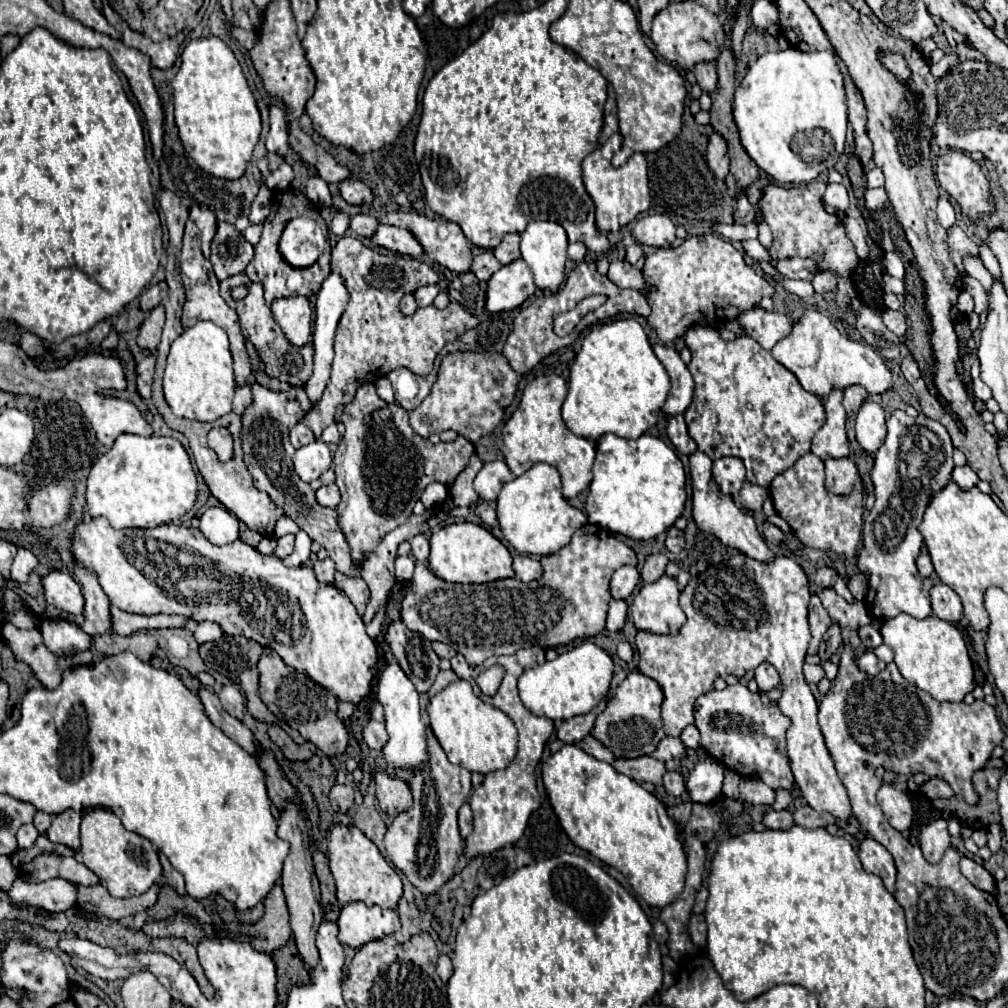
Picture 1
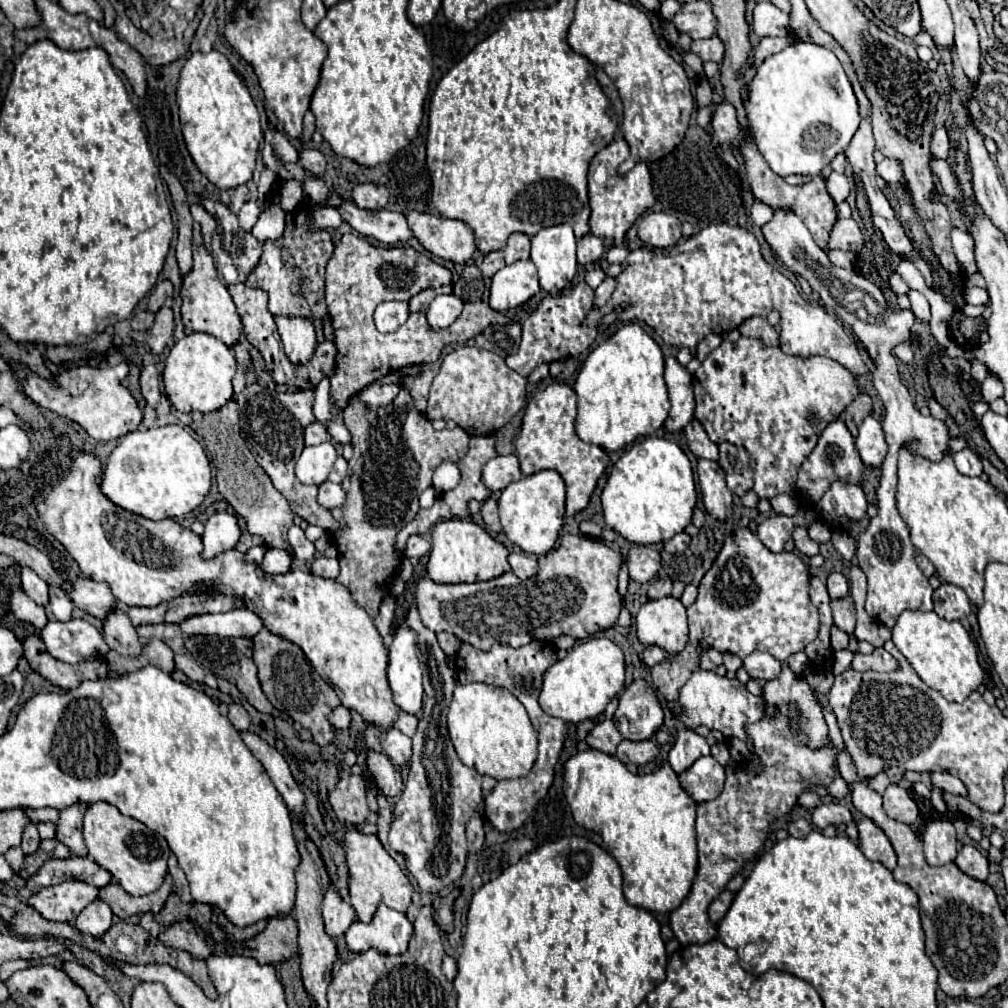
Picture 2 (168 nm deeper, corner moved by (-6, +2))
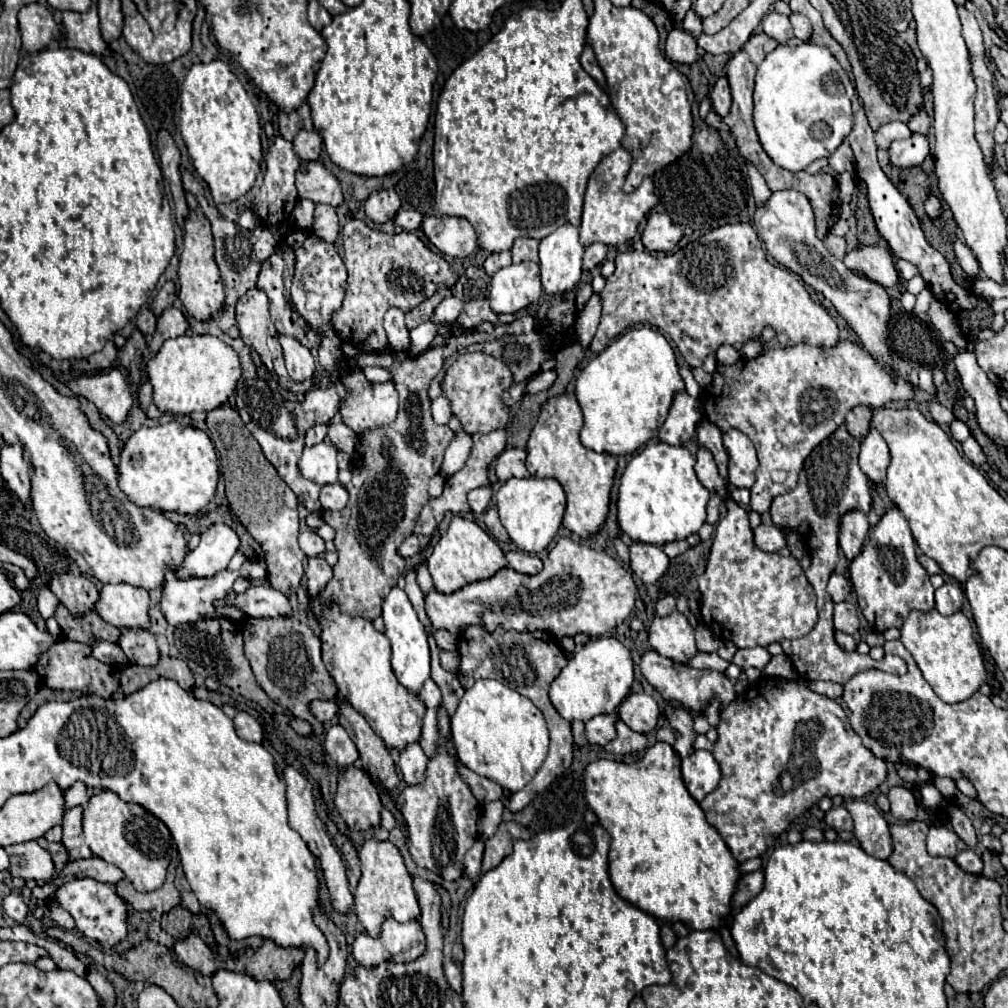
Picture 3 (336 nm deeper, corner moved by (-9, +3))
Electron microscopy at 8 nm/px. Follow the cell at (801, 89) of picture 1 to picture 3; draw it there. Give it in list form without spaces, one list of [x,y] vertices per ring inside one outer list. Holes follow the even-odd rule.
[[[801,43],[797,47],[779,45],[757,67],[755,91],[753,91],[753,101],[755,101],[753,121],[765,153],[779,167],[787,171],[803,171],[815,159],[829,157],[841,145],[841,141],[851,133],[853,129],[851,95],[845,89],[843,79],[845,71],[837,63],[837,59],[829,53],[829,49],[813,43]]]

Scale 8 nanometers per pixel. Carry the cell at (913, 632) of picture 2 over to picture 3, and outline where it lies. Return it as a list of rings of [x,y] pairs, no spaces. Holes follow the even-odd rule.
[[[937,609],[911,611],[901,627],[901,643],[913,655],[925,681],[945,703],[961,703],[985,683],[987,671],[983,657],[973,637],[973,627],[961,611],[949,617],[941,615]]]

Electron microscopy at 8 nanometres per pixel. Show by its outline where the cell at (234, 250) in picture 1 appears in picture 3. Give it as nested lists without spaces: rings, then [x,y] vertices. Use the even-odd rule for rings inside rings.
[[[181,167],[181,181],[185,191],[191,191],[195,197],[199,197],[199,205],[203,209],[203,213],[207,215],[207,219],[213,225],[213,245],[215,245],[215,263],[219,267],[221,273],[221,281],[225,287],[225,305],[221,307],[221,313],[217,313],[215,321],[217,325],[231,337],[239,337],[239,329],[237,329],[237,321],[235,321],[235,305],[239,301],[241,295],[245,295],[249,289],[255,287],[257,283],[257,275],[261,269],[261,263],[271,257],[279,245],[279,241],[275,239],[275,235],[267,229],[267,227],[257,227],[257,229],[243,229],[233,221],[227,221],[225,217],[219,215],[219,211],[207,201],[203,199],[203,185],[191,175],[191,171],[187,171],[185,167]]]

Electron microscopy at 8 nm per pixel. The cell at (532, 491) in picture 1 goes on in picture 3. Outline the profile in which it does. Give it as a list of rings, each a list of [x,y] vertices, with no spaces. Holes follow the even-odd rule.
[[[511,477],[505,481],[497,495],[497,511],[503,527],[507,529],[511,541],[527,553],[539,553],[547,549],[547,545],[553,541],[563,513],[565,513],[565,491],[555,479],[539,479],[539,477],[527,477],[527,479],[517,479]]]

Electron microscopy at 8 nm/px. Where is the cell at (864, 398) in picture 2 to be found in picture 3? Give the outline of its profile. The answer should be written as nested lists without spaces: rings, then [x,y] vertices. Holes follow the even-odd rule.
[[[869,407],[851,409],[845,417],[845,427],[857,441],[863,441],[871,429],[871,409]]]

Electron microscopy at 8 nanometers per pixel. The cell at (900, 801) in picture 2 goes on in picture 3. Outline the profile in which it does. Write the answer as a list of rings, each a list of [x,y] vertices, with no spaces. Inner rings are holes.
[[[893,787],[889,791],[891,815],[899,821],[913,821],[917,817],[917,799],[905,787]]]

